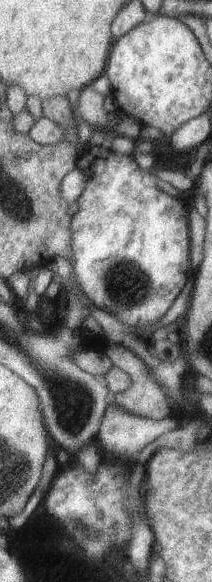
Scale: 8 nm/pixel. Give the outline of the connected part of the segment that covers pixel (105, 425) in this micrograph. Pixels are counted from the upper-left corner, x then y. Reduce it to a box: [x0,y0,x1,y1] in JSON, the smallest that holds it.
[97,401,181,464]

